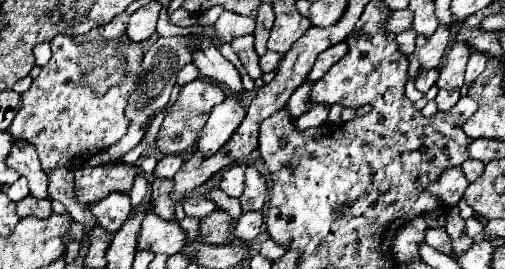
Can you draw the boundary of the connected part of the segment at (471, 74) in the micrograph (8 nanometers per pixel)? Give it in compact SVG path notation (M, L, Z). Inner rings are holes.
M471 54L471 58L469 58L469 64L467 64L467 72L465 72L465 84L459 88L461 90L461 96L465 96L467 94L467 88L475 82L475 78L485 70L485 62L487 62L487 58L485 56L481 56L481 54Z

